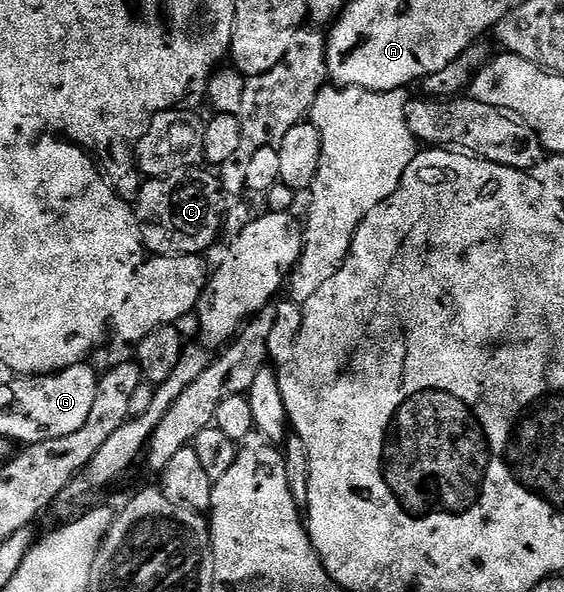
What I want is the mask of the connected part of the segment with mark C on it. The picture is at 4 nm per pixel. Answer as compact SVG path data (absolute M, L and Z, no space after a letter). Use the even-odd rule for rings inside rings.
M195 168L177 176L143 181L138 190L134 215L138 217L143 247L151 255L201 255L206 252L202 250L208 249L217 240L228 198L222 192L221 177L209 172L214 173L206 168Z

